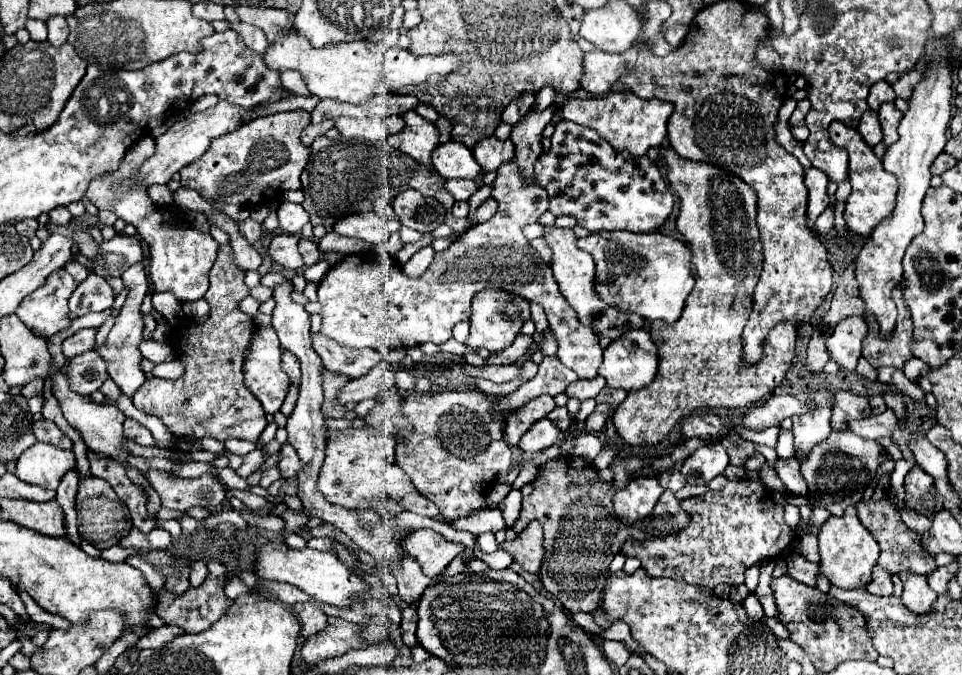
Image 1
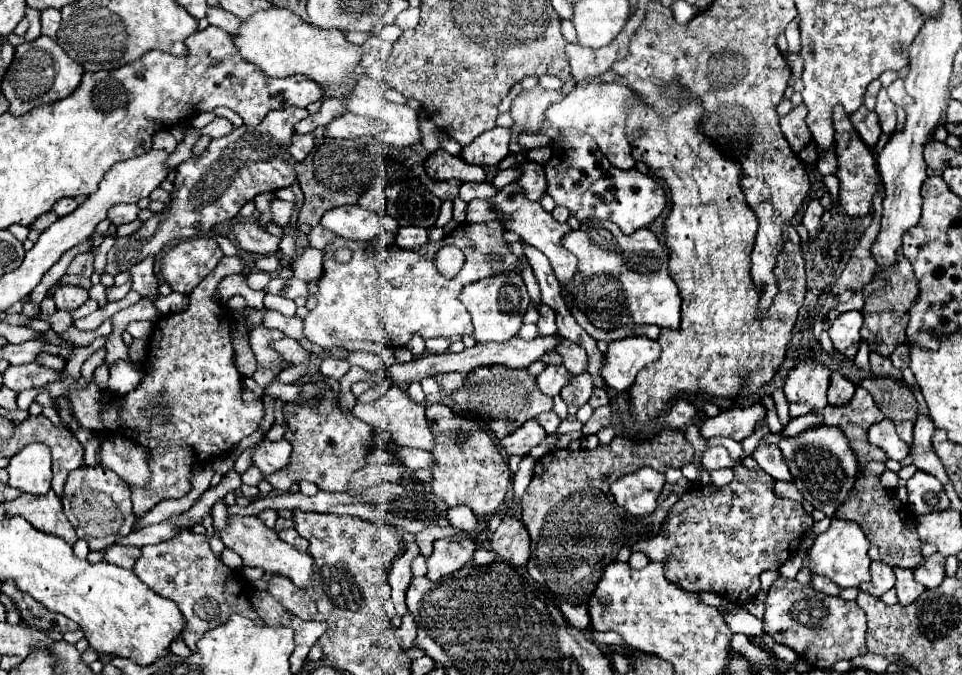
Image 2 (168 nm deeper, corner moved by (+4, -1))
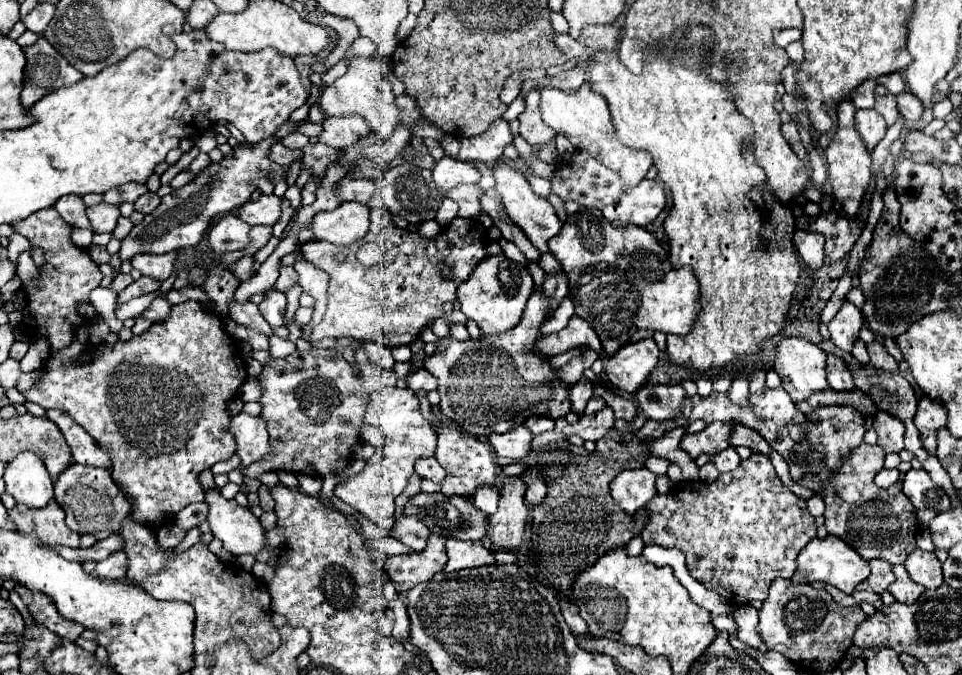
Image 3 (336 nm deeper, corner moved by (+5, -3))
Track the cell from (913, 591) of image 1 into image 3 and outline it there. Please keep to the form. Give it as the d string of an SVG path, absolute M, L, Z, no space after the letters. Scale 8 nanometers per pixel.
M893 565L893 573L895 573L895 583L889 585L889 593L899 601L899 603L905 603L905 605L911 605L923 591L925 587L911 581L909 575L907 575L907 569L903 565Z

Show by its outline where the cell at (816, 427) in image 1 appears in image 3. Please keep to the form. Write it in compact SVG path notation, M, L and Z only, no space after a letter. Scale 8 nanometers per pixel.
M787 337L777 345L773 369L779 373L783 389L789 397L799 403L811 393L827 387L825 365L827 355L815 343L799 337Z

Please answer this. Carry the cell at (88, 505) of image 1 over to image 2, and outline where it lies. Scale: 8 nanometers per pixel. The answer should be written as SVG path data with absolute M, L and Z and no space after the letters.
M82 465L78 471L72 471L64 487L62 505L68 521L76 529L76 535L86 539L92 551L108 549L118 537L128 535L136 523L130 503L130 485L122 481L114 471L104 467Z

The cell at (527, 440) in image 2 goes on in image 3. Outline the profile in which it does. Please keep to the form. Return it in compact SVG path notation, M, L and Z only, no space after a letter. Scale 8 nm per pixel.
M525 425L513 427L511 431L507 431L503 435L493 435L489 439L491 447L495 449L495 453L499 457L507 457L513 461L519 461L529 453L531 441L533 441L533 433L529 429L525 429Z

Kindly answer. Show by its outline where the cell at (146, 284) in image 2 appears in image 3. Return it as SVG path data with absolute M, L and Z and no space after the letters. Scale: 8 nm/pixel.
M165 253L165 255L137 255L133 257L131 265L133 269L141 271L141 275L147 275L147 277L153 277L157 281L165 281L171 271L173 271L173 261L175 261L177 253Z

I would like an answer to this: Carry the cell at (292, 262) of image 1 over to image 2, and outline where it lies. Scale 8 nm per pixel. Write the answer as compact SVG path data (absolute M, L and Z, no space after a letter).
M256 221L236 223L230 229L230 239L234 239L234 243L242 251L256 253L256 255L272 255L278 251L278 243L280 243L280 237L270 235Z

